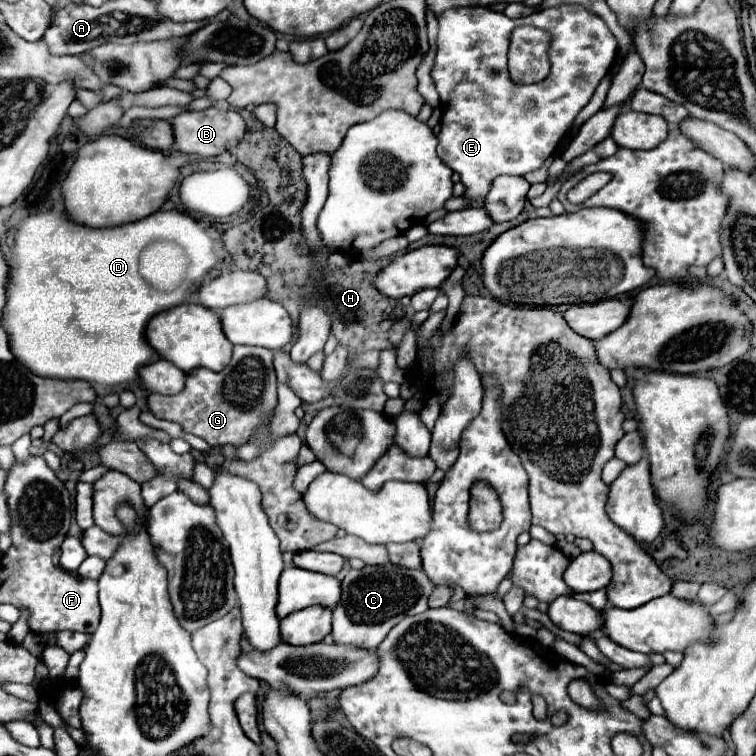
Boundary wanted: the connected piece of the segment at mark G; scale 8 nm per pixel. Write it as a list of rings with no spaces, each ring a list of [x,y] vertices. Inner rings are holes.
[[[235,345],[233,357],[225,371],[211,369],[191,369],[185,379],[185,387],[181,393],[165,397],[165,395],[149,395],[147,409],[159,417],[181,425],[183,433],[197,435],[205,439],[211,447],[221,445],[245,445],[261,419],[273,411],[277,405],[277,377],[273,369],[273,351],[265,347],[247,347]]]

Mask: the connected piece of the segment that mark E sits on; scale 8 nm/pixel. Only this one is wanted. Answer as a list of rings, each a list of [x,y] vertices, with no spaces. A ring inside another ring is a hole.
[[[563,5],[553,9],[535,11],[527,17],[511,19],[505,13],[491,11],[489,7],[455,7],[443,11],[439,17],[439,33],[437,33],[437,55],[433,63],[431,77],[441,97],[441,131],[437,155],[449,165],[453,171],[461,175],[461,183],[465,185],[463,197],[469,201],[469,207],[485,207],[485,195],[491,191],[493,179],[497,175],[525,175],[543,165],[547,157],[551,157],[565,133],[571,129],[577,113],[589,103],[591,95],[599,81],[609,73],[615,57],[617,57],[617,41],[607,29],[607,25],[581,5]],[[515,27],[539,27],[551,35],[549,43],[549,61],[551,71],[545,81],[531,85],[517,85],[509,79],[507,73],[507,51],[509,37]]]

